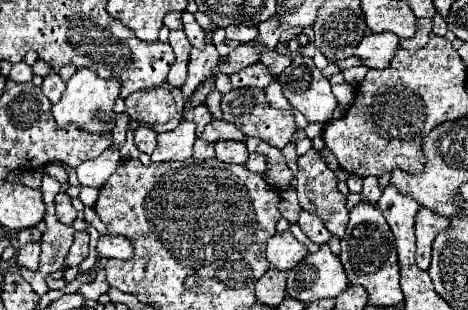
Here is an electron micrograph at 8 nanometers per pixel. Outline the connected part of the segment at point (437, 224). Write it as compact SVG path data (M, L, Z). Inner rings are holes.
M421 209L415 217L415 235L417 235L417 265L427 269L431 263L432 245L435 237L449 229L451 221L437 215L431 209Z

